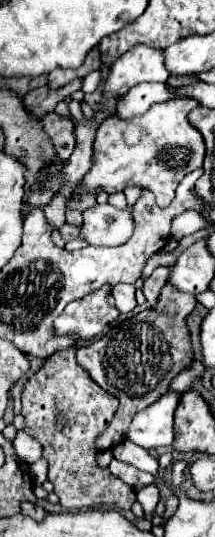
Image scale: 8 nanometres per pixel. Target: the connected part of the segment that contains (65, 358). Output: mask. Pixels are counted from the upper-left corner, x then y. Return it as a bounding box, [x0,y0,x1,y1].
[22,347,136,511]

